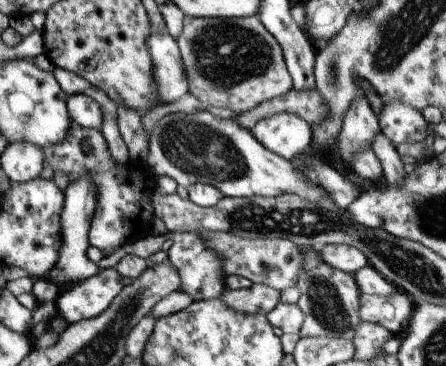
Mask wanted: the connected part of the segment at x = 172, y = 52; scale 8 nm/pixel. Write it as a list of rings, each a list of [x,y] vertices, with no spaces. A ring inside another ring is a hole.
[[[151,32],[147,37],[147,49],[153,61],[159,103],[175,103],[189,92],[189,77],[185,73],[178,43],[169,32],[167,35]]]

